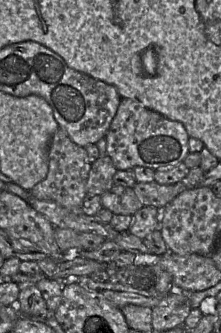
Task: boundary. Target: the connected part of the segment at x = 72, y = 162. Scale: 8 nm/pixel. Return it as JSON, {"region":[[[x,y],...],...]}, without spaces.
{"region":[[[59,128],[51,139],[48,161],[49,169],[46,178],[29,191],[30,196],[55,202],[75,214],[82,214],[83,201],[87,195],[86,182],[92,165],[86,148],[74,143],[67,133]]]}

